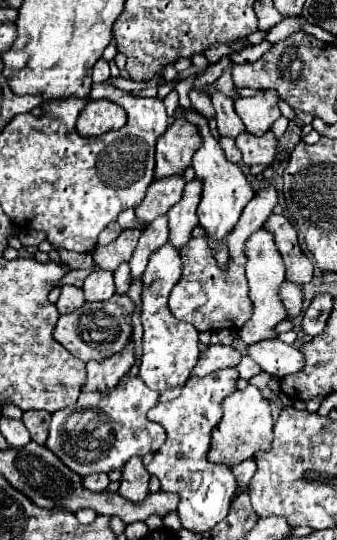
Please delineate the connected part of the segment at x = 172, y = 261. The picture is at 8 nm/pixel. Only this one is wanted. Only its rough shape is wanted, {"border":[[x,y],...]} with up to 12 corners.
{"border":[[166,244],[142,278],[140,378],[182,386],[200,354],[198,330],[174,318],[168,294],[180,254]]}

